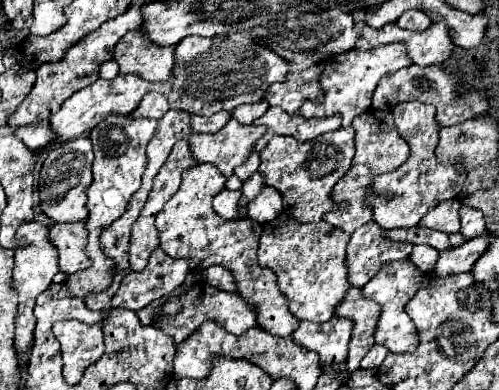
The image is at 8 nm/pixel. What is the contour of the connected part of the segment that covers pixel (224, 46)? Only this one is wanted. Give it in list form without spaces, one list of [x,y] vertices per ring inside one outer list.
[[[223,34],[213,38],[187,36],[179,42],[179,56],[173,70],[173,76],[165,82],[169,106],[173,110],[209,116],[219,110],[233,110],[241,104],[261,102],[269,84],[285,80],[289,62],[243,34]]]

